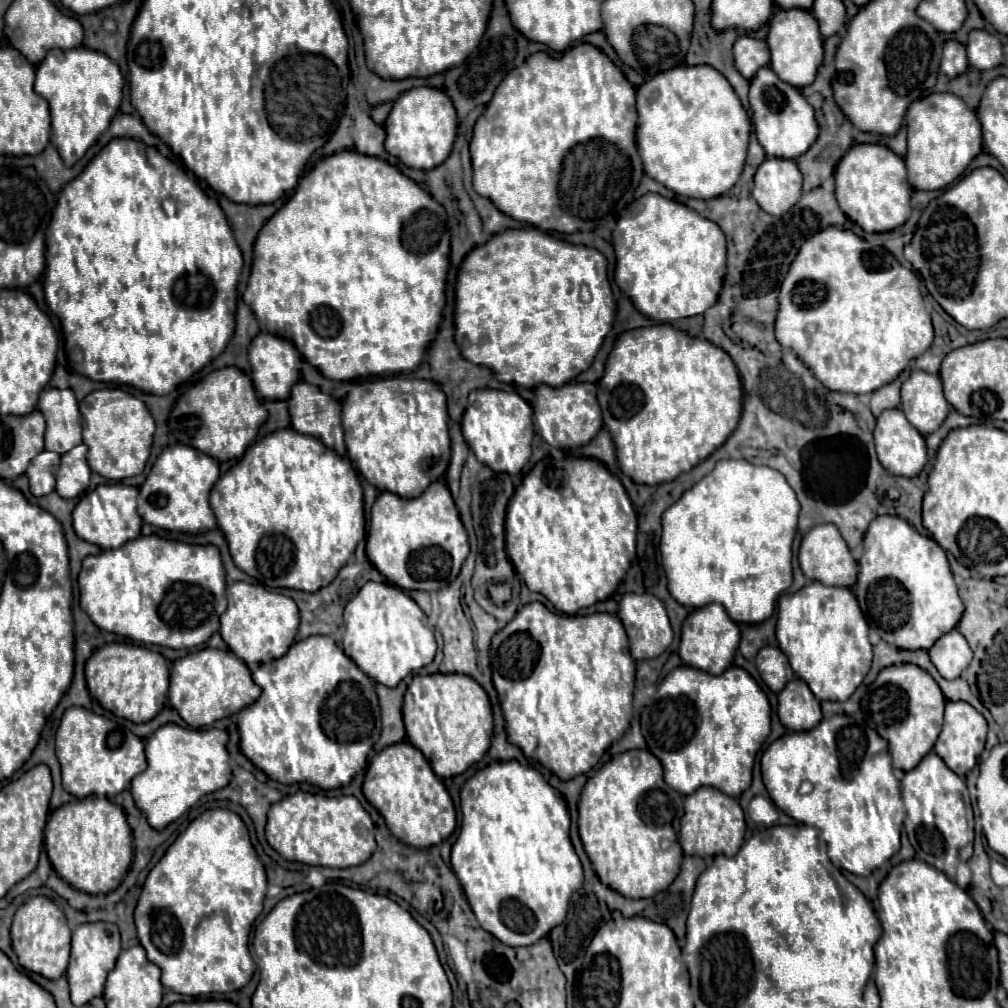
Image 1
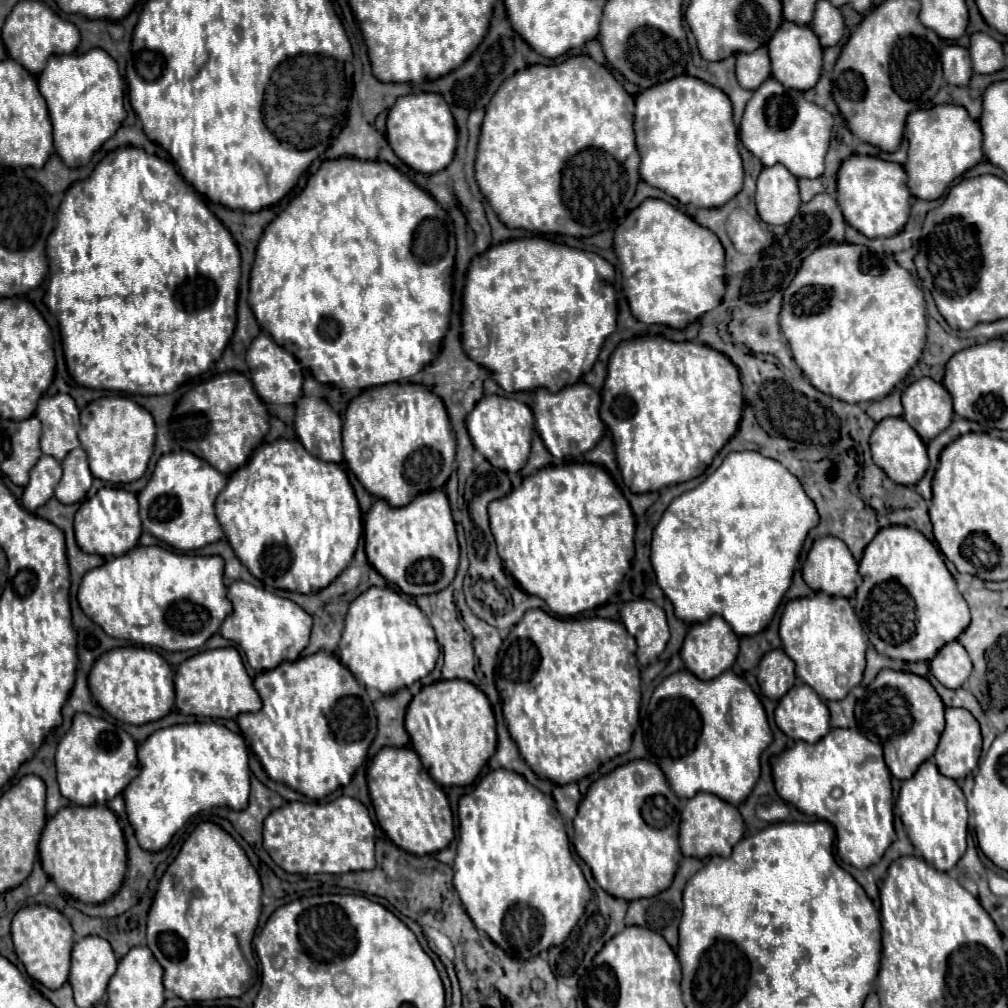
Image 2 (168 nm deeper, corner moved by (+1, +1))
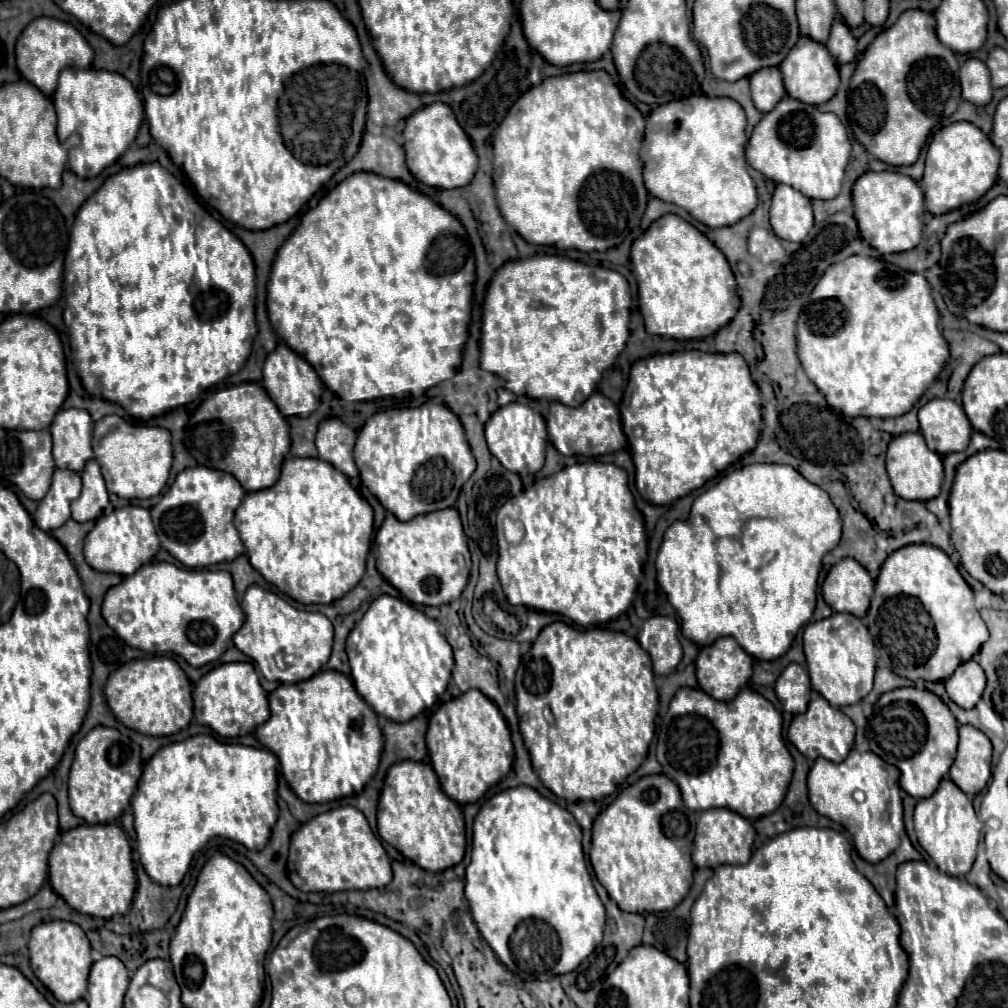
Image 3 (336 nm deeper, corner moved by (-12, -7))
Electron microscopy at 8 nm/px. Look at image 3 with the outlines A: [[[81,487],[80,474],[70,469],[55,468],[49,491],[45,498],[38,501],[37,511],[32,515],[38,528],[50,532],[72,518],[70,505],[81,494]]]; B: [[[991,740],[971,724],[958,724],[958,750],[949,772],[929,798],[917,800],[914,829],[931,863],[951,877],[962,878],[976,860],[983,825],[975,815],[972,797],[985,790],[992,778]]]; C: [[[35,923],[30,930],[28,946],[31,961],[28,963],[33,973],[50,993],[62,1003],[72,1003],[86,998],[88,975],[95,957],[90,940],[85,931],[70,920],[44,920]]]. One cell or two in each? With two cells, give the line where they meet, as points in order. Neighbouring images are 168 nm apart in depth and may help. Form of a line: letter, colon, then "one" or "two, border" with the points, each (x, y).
A: one
B: two, border (948, 775), (955, 784), (971, 797)
C: one

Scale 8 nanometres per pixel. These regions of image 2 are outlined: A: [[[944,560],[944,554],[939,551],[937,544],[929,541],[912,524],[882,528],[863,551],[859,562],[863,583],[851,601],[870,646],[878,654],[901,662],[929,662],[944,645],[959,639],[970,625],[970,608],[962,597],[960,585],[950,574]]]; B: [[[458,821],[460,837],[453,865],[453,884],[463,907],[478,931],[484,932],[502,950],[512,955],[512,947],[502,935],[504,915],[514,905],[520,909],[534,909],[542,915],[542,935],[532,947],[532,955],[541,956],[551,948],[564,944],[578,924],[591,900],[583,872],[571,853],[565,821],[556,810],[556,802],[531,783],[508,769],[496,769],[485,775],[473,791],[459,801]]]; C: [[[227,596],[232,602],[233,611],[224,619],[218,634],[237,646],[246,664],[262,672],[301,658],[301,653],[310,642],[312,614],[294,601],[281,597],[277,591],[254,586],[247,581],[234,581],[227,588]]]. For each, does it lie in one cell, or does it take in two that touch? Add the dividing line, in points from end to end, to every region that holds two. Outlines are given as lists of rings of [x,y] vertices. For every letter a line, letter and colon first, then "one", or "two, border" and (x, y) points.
A: one
B: one
C: one

